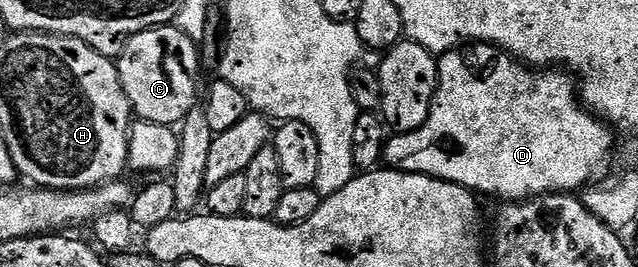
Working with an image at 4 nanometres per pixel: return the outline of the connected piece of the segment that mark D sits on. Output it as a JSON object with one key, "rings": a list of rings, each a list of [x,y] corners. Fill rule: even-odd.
{"rings":[[[470,44],[455,52],[446,52],[439,57],[436,69],[440,77],[436,83],[436,93],[430,106],[430,114],[422,126],[413,132],[401,132],[393,135],[384,145],[383,163],[389,169],[401,172],[417,172],[423,176],[432,176],[436,180],[445,180],[451,184],[461,184],[473,194],[485,192],[488,196],[501,196],[504,202],[519,202],[534,196],[546,196],[549,192],[579,193],[593,182],[603,181],[608,167],[612,164],[613,129],[604,120],[597,118],[592,112],[582,107],[578,99],[578,88],[571,75],[560,70],[533,70],[529,65],[519,61],[507,52],[501,52],[492,44]]]}

